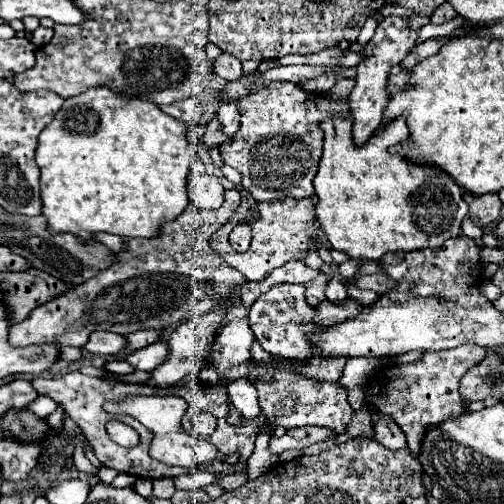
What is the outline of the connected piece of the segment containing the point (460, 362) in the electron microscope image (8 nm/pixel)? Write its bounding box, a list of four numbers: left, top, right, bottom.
[366,345,486,459]

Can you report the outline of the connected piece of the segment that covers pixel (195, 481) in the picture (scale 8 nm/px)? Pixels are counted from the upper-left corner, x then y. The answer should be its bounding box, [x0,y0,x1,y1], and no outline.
[174,469,222,489]

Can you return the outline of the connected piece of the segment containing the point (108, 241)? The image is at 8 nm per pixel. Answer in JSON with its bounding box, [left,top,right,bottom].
[100,235,124,253]

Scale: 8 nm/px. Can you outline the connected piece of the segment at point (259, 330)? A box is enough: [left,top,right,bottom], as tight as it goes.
[250,285,324,361]

